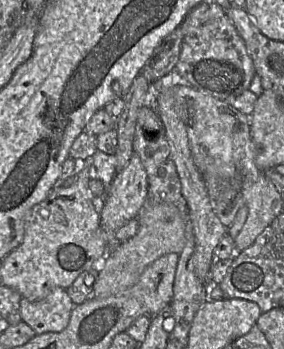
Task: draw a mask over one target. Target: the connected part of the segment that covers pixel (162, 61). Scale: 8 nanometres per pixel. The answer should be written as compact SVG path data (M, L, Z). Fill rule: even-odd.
M183 22L154 49L141 73L153 83L172 72L178 62L183 40Z

